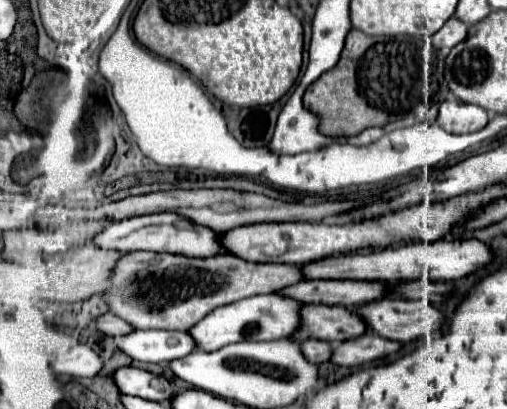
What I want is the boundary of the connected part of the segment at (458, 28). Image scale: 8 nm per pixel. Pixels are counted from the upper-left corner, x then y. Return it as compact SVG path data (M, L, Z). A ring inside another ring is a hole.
M452 17L452 21L448 21L448 25L444 25L444 29L440 29L432 37L432 41L434 41L434 47L436 49L442 49L442 47L452 49L460 41L464 41L466 35L468 35L468 25L464 21L460 21L460 19Z

